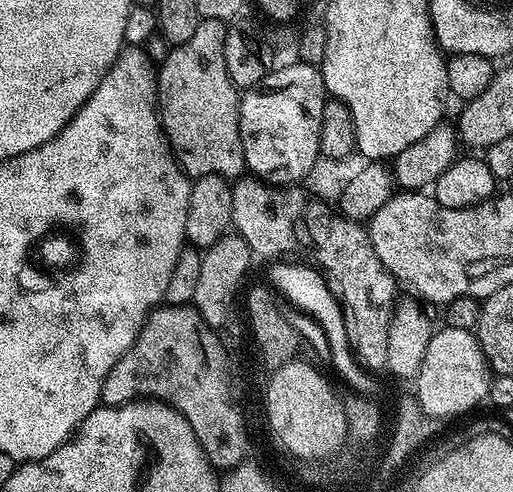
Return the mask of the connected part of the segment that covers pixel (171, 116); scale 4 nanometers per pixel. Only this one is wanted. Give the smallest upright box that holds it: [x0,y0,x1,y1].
[156,19,245,178]

